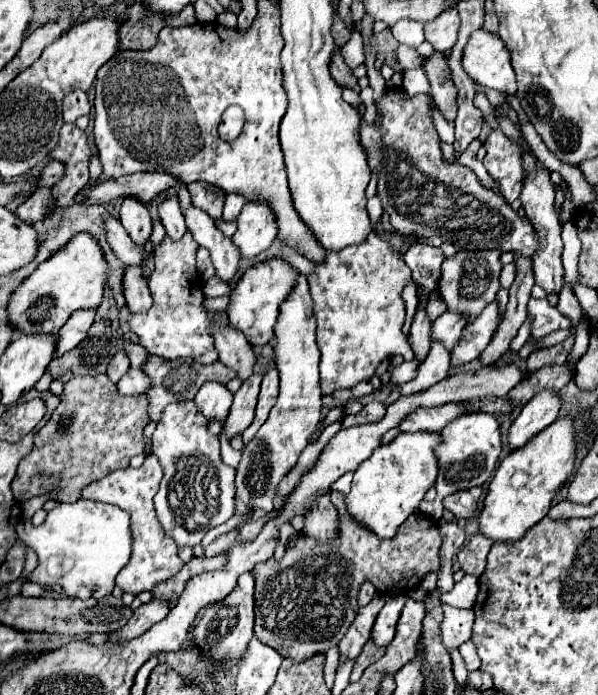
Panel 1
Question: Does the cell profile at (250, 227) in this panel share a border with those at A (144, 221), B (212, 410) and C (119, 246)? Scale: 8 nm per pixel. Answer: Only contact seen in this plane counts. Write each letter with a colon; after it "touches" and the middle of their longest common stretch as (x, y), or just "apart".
A: apart
B: apart
C: apart

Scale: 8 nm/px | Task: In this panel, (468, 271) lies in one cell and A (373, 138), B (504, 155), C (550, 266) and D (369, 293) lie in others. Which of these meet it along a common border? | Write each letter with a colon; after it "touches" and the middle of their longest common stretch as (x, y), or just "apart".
A: touches (481, 249)
B: apart
C: apart
D: apart

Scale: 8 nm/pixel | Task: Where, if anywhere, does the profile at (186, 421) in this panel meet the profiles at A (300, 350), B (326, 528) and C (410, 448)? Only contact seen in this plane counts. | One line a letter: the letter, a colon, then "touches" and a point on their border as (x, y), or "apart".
A: touches (234, 484)
B: apart
C: apart

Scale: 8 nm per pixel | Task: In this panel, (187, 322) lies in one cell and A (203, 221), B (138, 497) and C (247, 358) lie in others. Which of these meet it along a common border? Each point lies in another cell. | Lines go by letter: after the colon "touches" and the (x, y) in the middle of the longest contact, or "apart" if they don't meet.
A: touches (193, 237)
B: apart
C: touches (214, 338)

